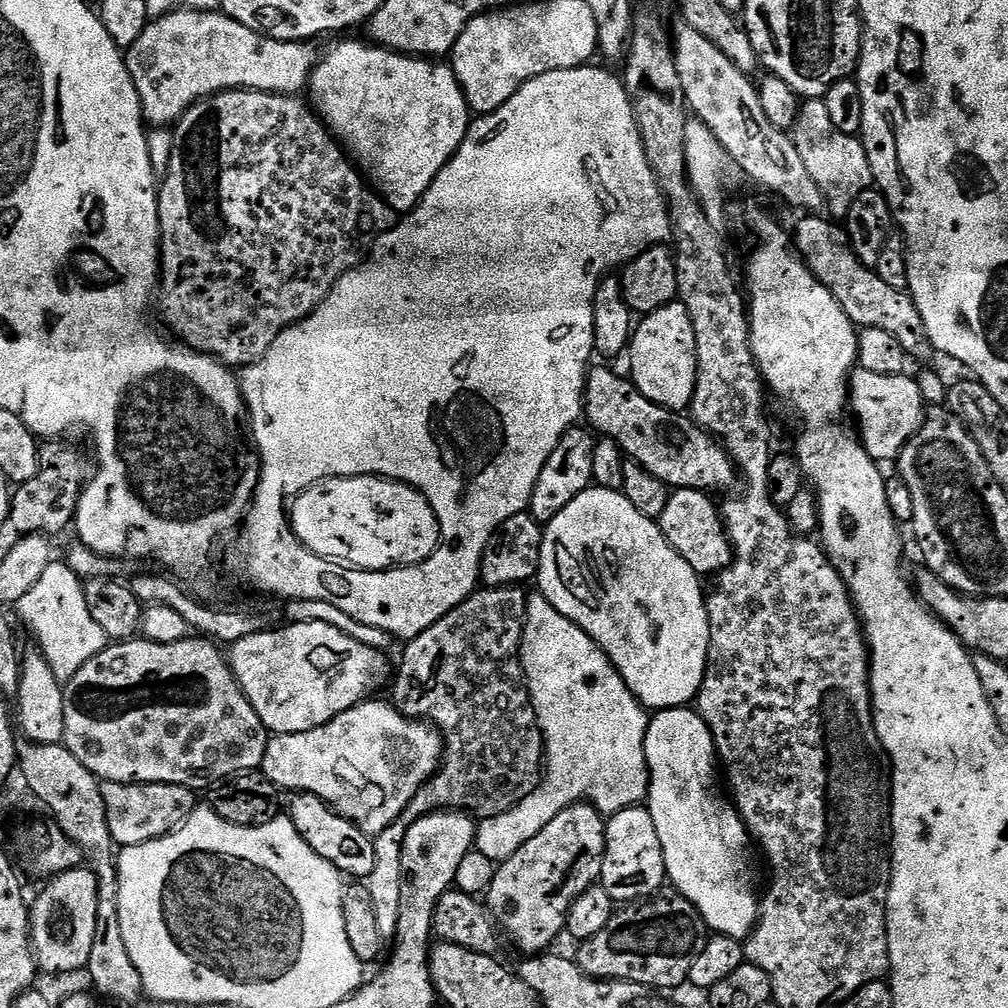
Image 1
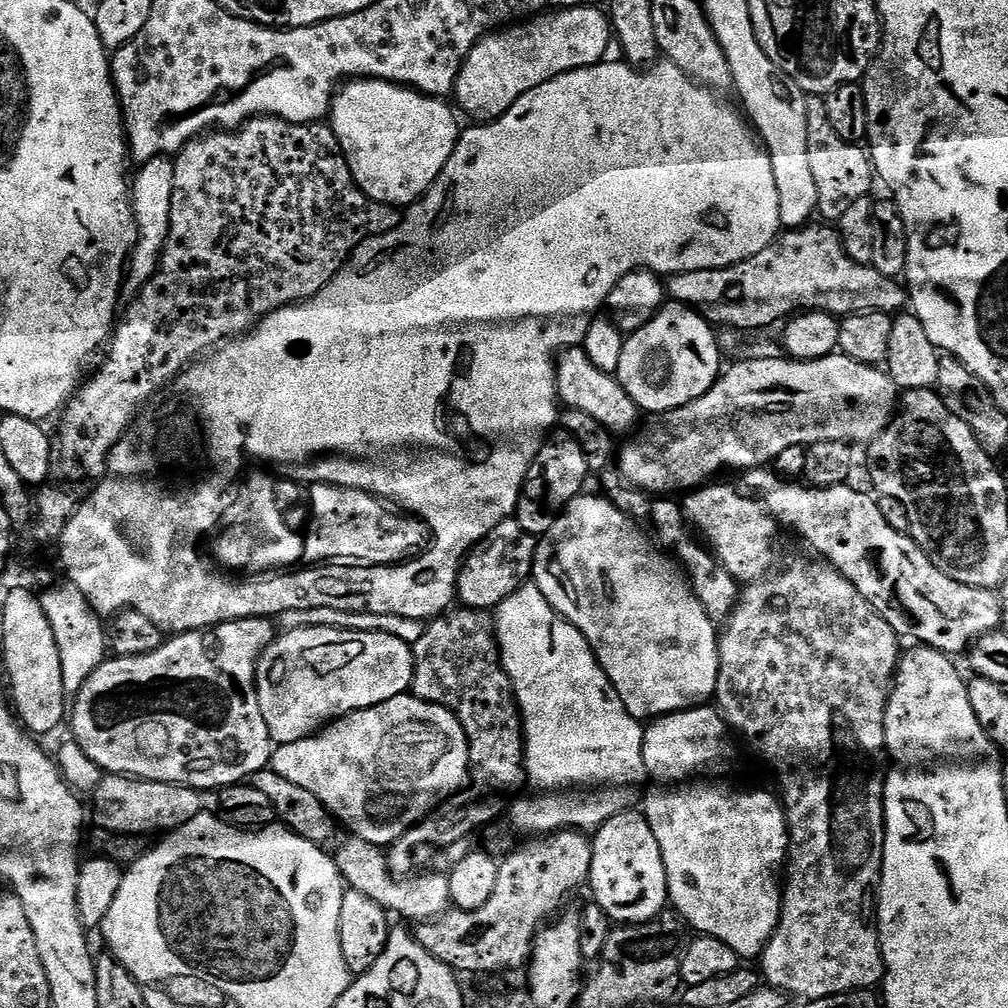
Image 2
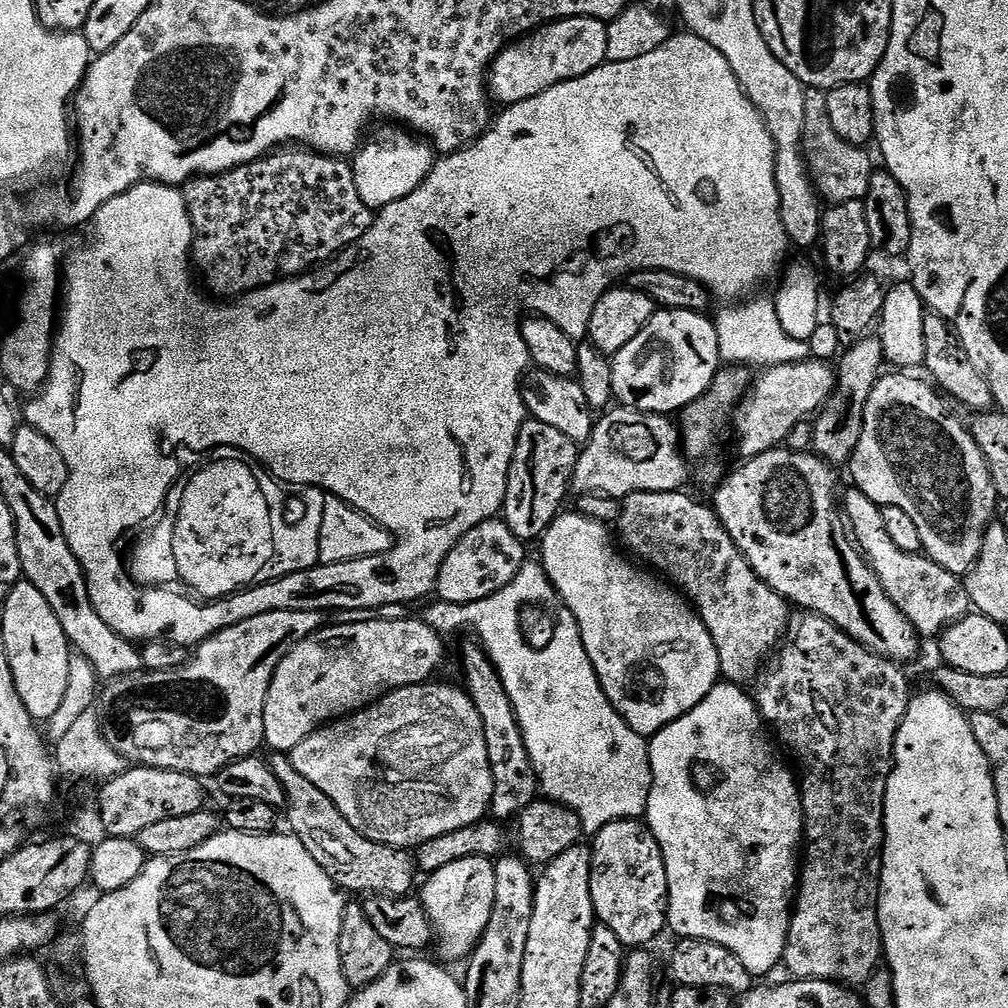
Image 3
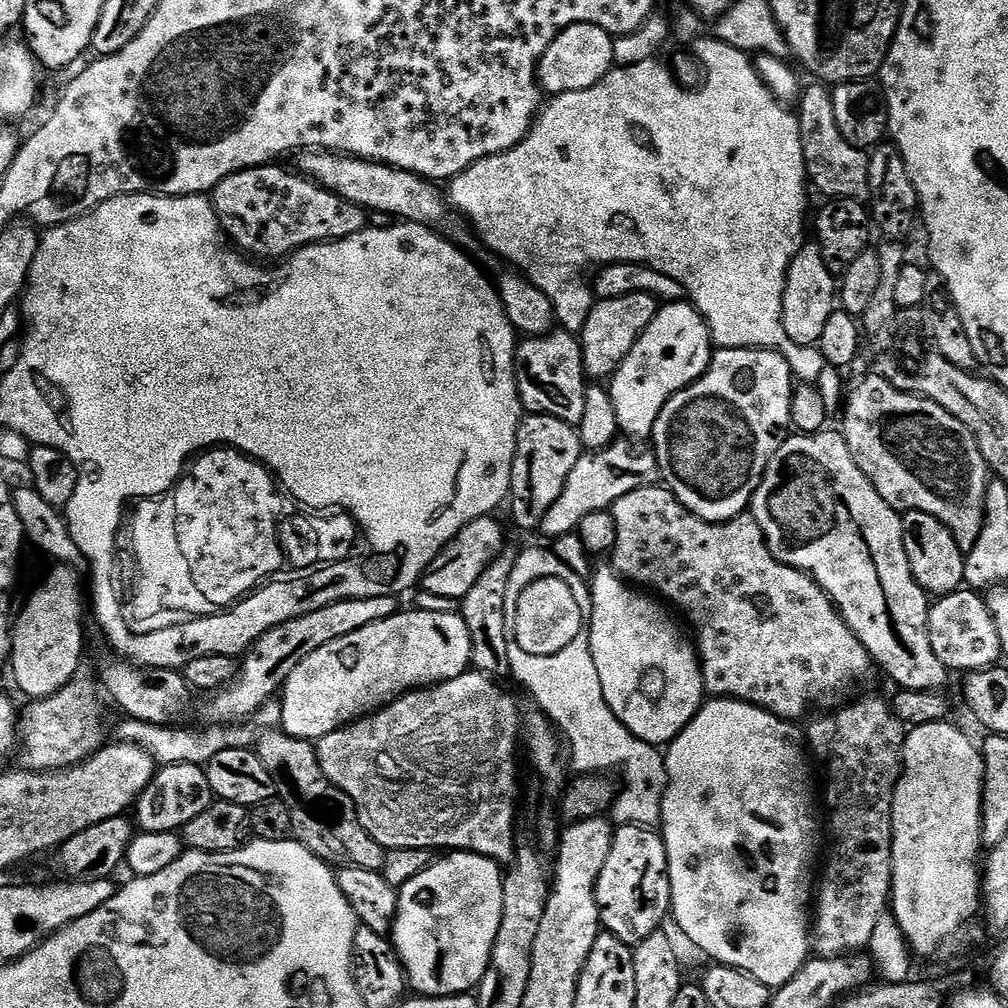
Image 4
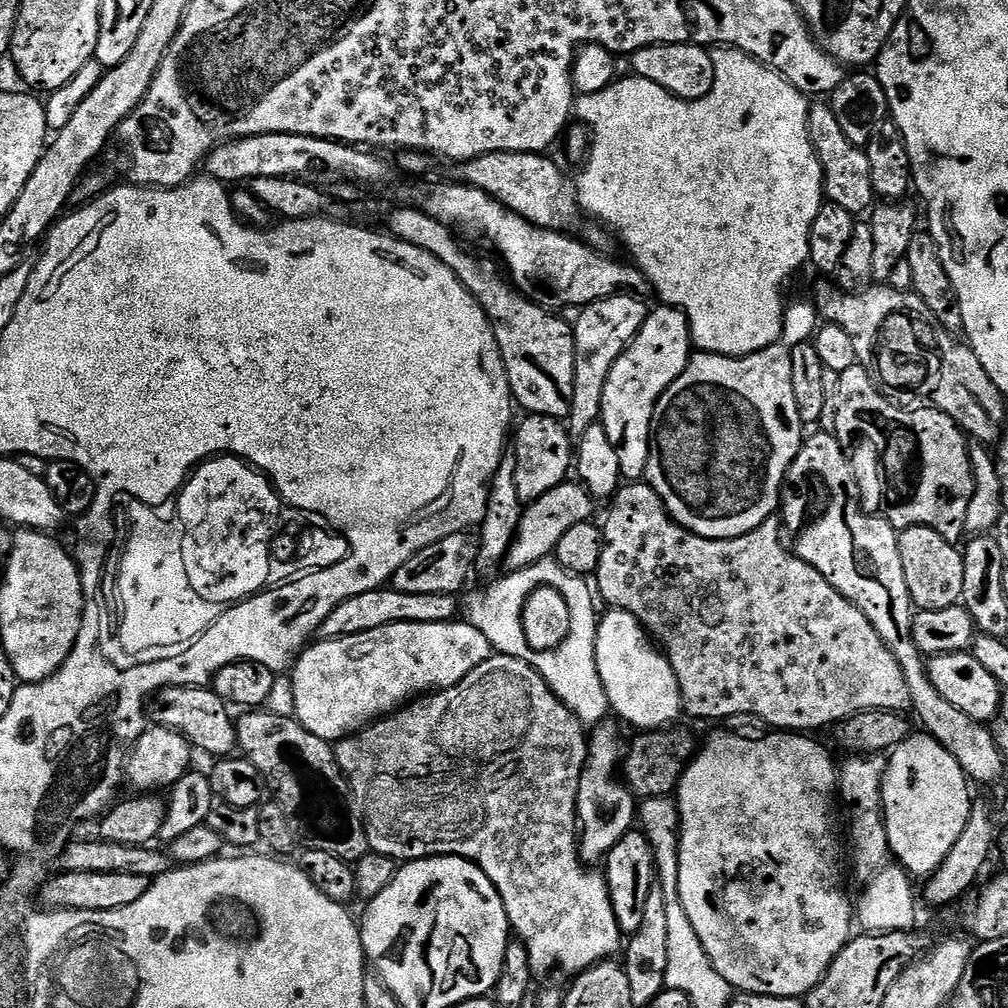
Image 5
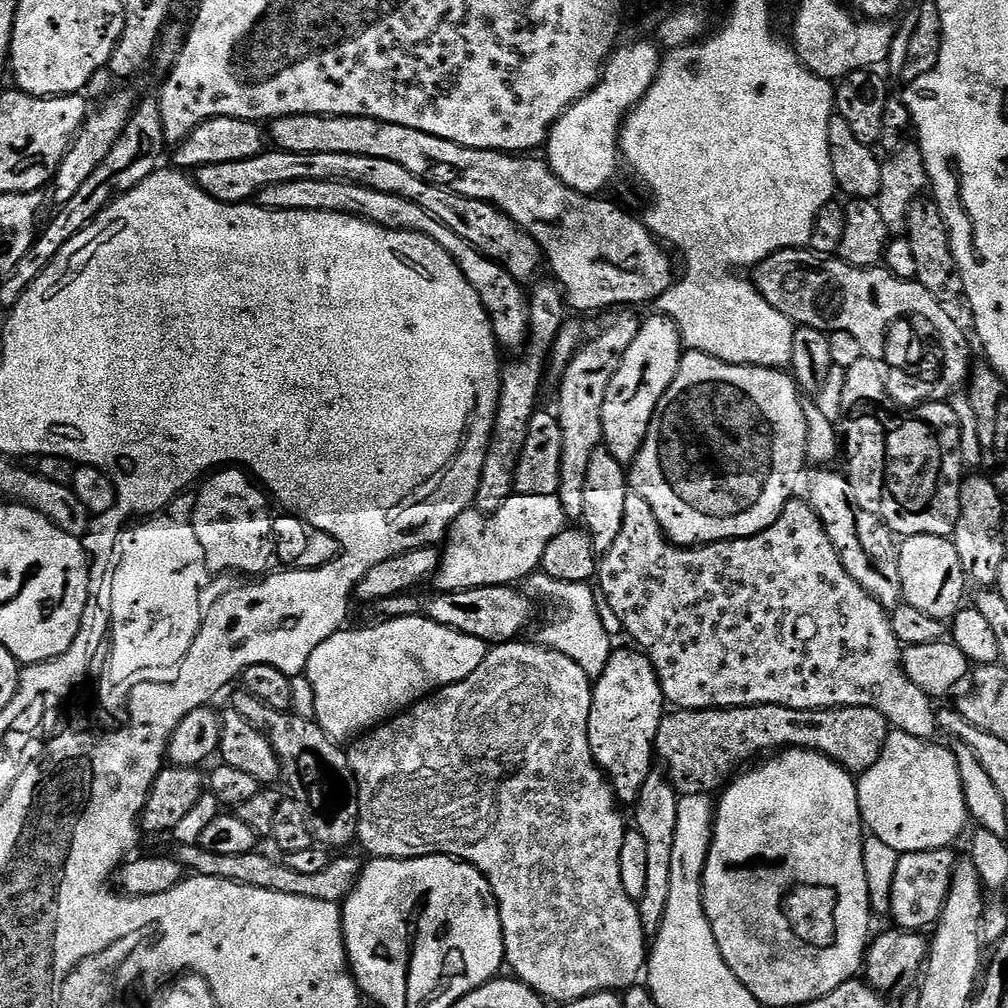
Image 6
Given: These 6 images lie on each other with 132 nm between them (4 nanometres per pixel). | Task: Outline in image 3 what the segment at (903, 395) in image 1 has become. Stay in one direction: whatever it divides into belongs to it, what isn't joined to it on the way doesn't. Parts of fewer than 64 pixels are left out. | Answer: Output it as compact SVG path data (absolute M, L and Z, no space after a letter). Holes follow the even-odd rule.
M809 358L790 365L765 367L755 377L750 391L736 406L734 436L740 439L741 457L751 458L781 447L790 430L811 421L831 398L837 373L825 361ZM613 407L599 417L592 438L576 457L572 488L577 493L599 492L601 496L623 498L632 492L678 492L685 487L690 465L682 455L682 437L671 415L658 412L636 412L633 408Z

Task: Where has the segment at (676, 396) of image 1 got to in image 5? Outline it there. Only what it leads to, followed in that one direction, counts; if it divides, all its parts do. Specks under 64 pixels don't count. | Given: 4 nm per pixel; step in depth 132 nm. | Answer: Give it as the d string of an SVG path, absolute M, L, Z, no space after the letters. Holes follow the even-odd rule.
M667 306L653 307L649 311L646 322L632 339L632 345L614 362L614 370L610 370L610 378L606 378L606 390L602 394L602 410L599 423L603 424L606 435L618 453L620 475L625 481L640 482L648 475L648 459L650 458L650 434L652 433L652 415L656 409L658 398L676 381L688 365L688 357L693 355L692 330L688 326L688 316L679 308Z

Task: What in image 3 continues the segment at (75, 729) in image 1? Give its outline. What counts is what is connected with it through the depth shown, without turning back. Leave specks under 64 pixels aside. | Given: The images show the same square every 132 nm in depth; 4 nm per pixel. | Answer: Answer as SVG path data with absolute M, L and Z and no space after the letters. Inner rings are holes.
M270 610L215 632L198 645L181 668L165 672L144 670L135 676L121 676L111 681L98 696L99 707L109 708L116 715L116 728L109 727L106 732L110 746L133 765L174 770L201 778L215 777L235 760L255 757L259 753L256 751L265 747L264 711L270 682L282 658L325 627L324 618L324 612L314 610Z

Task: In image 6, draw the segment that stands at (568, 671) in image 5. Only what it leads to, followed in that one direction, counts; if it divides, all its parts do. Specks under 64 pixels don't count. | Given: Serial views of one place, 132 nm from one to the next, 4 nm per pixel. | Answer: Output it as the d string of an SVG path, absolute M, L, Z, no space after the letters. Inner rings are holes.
M543 572L533 573L529 577L528 586L530 586L529 593L533 597L557 602L560 606L554 620L544 625L539 632L537 637L539 643L578 662L590 678L600 676L606 662L612 656L614 643L612 644L610 634L600 616L598 598L593 587L589 583L559 582L558 579L550 578Z

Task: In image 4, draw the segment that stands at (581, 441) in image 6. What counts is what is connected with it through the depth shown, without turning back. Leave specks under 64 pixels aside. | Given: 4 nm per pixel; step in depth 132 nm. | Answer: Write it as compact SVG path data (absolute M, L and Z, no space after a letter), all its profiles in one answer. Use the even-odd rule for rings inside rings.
M626 294L622 298L596 300L586 318L586 326L578 334L584 370L593 381L604 382L616 375L626 354L634 350L638 338L656 316L658 302L650 294Z

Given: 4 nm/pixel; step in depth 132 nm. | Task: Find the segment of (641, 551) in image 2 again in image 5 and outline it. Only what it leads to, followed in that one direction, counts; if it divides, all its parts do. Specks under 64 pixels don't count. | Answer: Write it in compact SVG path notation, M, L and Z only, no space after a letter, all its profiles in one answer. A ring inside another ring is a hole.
M612 608L601 615L597 623L597 666L604 689L608 695L608 706L613 713L620 714L619 719L625 725L633 724L636 730L655 730L667 728L679 716L682 716L682 701L678 678L670 666L667 655L654 643L651 636L644 631L644 625L638 617L621 608Z

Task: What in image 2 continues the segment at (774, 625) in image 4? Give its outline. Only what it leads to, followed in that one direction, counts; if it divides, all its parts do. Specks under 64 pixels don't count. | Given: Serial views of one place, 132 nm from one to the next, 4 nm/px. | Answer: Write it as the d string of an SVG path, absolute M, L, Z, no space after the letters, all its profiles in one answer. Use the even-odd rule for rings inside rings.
M653 499L650 525L656 531L655 539L661 549L667 550L678 561L708 617L714 622L727 621L728 615L738 603L738 581L721 566L720 561L699 539L692 540L694 532L684 515L684 509L677 501L675 504L672 500L675 499Z

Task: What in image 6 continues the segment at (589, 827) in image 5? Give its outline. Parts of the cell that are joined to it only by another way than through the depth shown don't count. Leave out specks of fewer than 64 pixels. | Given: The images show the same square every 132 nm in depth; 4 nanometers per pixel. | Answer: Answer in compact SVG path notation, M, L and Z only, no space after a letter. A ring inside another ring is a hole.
M617 647L592 685L588 737L590 750L604 771L621 805L635 805L642 782L654 771L658 726L666 714L666 701L651 659L635 647Z

